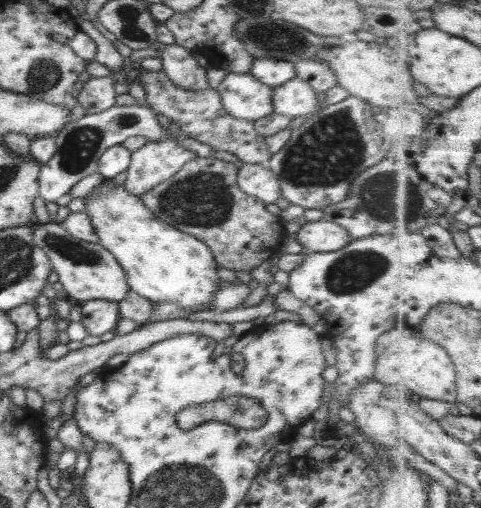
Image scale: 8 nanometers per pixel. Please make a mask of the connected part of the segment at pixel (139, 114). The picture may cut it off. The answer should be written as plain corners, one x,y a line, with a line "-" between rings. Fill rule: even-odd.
114,104
106,111
100,111
92,115
84,115
81,119
68,122
61,128
60,133
54,135
56,154
50,161
41,164
39,171
39,195
45,201
56,203
62,195
69,193
70,189
86,175
98,172
98,161
102,153
112,145
121,144
127,137
142,135
150,142
158,140
176,140
184,145
185,149
195,154
195,157
211,159
216,158
217,150
208,147
190,136
172,136
169,130
163,129
156,119
156,113
150,107
142,107
138,104
130,106
118,106

